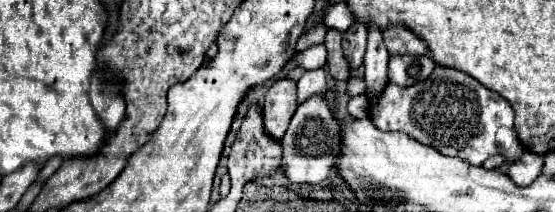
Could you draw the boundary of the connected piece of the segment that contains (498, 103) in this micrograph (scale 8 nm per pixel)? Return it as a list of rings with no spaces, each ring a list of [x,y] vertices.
[[[436,67],[426,81],[412,87],[388,83],[380,101],[370,107],[370,117],[380,131],[406,133],[442,155],[460,157],[472,165],[482,165],[492,155],[504,155],[514,163],[524,153],[514,131],[514,109],[510,103],[456,69]]]

